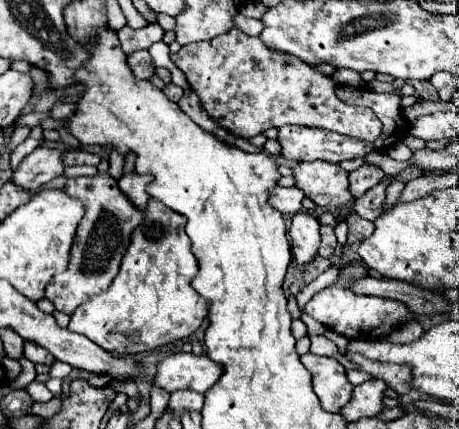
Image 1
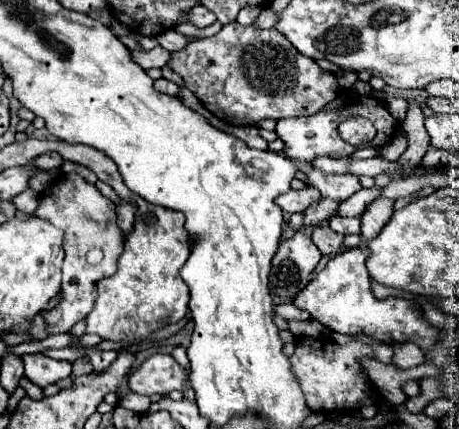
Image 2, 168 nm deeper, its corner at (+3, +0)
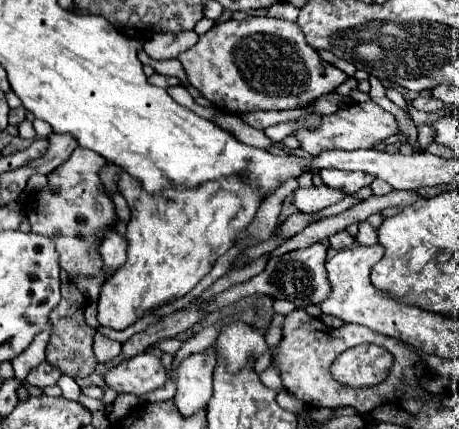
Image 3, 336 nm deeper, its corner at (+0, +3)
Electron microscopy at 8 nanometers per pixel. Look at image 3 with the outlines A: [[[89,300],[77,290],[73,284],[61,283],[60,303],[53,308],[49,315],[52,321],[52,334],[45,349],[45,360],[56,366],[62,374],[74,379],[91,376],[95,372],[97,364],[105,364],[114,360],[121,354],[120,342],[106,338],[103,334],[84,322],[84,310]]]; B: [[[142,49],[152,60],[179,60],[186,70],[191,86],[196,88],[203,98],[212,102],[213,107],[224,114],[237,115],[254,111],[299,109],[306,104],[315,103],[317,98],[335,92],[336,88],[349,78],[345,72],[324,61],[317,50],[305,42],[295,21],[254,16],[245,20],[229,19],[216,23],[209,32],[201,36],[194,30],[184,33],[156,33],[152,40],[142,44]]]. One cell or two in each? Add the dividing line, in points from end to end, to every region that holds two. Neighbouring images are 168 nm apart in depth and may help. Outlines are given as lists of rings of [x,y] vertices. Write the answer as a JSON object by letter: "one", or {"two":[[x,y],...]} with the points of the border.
{"A":{"two":[[97,333],[93,337],[92,351],[98,363]]},"B":{"two":[[200,36],[193,45],[182,51],[177,57]]}}

